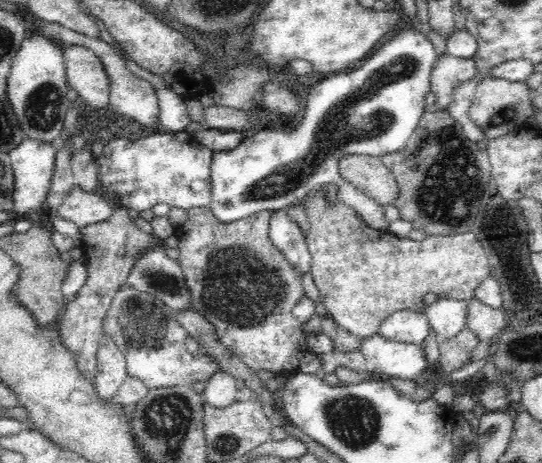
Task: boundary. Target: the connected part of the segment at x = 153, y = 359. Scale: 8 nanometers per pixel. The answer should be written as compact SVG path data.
M125 283L114 293L111 305L104 317L103 331L113 338L121 352L125 354L126 371L131 377L140 379L149 389L159 389L174 386L193 386L197 381L207 381L215 373L221 371L216 359L205 353L193 356L187 352L185 340L186 330L176 321L176 315L171 308L154 295L138 292L133 286Z

